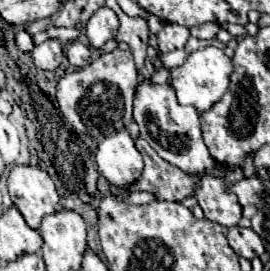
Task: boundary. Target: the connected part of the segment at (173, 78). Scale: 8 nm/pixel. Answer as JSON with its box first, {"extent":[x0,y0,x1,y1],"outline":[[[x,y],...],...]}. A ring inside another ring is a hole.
{"extent":[168,46,232,114],"outline":[[[206,46],[206,48],[200,48],[196,52],[192,52],[182,66],[174,68],[170,72],[170,78],[168,80],[170,80],[170,84],[176,90],[178,102],[180,104],[192,104],[192,106],[196,106],[198,114],[202,114],[216,100],[220,100],[222,94],[228,90],[230,72],[232,72],[232,60],[224,54],[224,50],[220,50],[216,46]]]}

